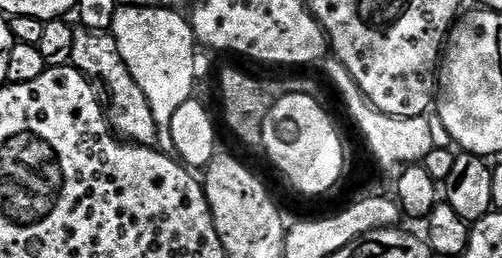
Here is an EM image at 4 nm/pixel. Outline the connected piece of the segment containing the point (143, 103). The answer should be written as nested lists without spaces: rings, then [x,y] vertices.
[[[77,28],[70,63],[75,69],[81,69],[89,81],[102,90],[106,98],[108,123],[117,137],[137,145],[152,147],[157,144],[158,130],[154,123],[154,111],[150,111],[150,103],[146,95],[142,95],[142,87],[134,83],[134,75],[130,75],[130,67],[126,67],[122,51],[118,51],[118,43],[113,39],[111,32]]]

